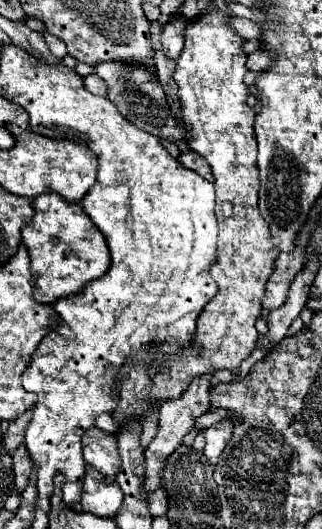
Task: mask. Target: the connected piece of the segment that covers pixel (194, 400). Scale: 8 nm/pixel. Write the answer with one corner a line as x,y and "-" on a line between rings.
204,374
202,378
194,378
194,382
190,382
190,390
186,390
186,394
182,394
182,398
170,398
170,402
162,402
162,406
160,406
158,434
156,434
156,438
150,442
150,446
144,452
144,456
146,456
146,468
144,468
142,492
146,496
152,494
154,490
158,490
162,486
160,472
166,466
168,456
178,448
178,444
182,442
182,438
190,432
190,428
194,424
194,418
202,416
210,408
210,380
212,380
212,374

